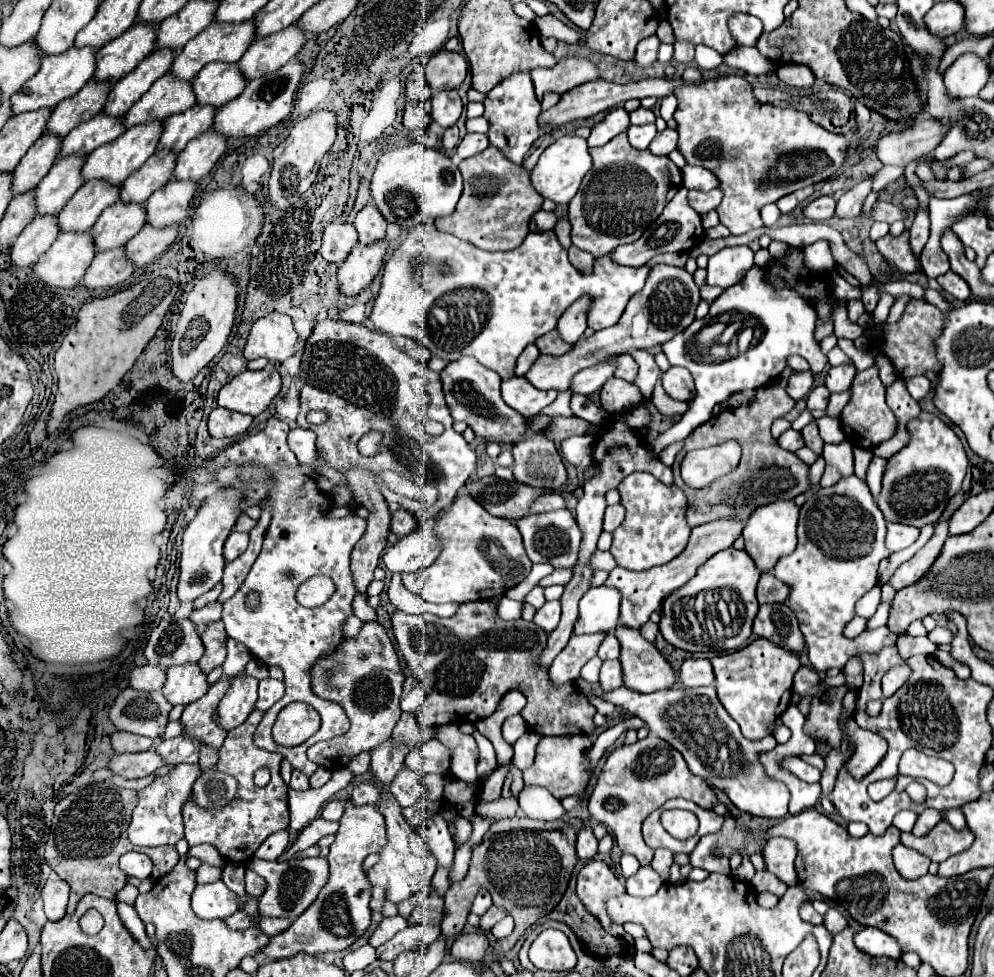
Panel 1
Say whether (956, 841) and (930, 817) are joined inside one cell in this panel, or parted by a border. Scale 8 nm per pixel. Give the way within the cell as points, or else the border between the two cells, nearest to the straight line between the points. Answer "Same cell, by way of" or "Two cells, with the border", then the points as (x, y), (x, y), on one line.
Two cells, with the border (911, 832), (919, 837), (925, 836), (942, 819)

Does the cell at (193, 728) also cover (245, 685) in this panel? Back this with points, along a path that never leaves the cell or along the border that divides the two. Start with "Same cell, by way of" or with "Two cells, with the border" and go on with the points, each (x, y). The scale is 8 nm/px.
Two cells, with the border (228, 731), (222, 725), (218, 725), (215, 720), (218, 716), (219, 702), (228, 692), (233, 676)

